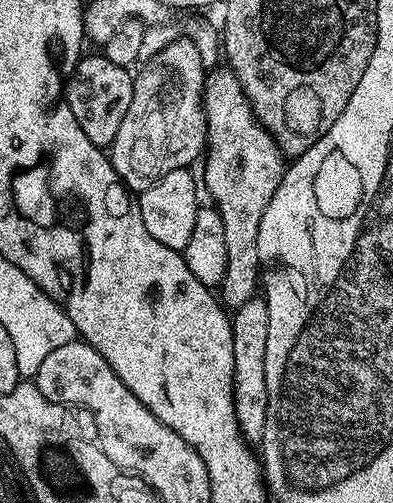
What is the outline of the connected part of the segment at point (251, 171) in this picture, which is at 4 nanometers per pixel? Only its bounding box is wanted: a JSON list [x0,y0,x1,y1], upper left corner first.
[202,66,286,310]

